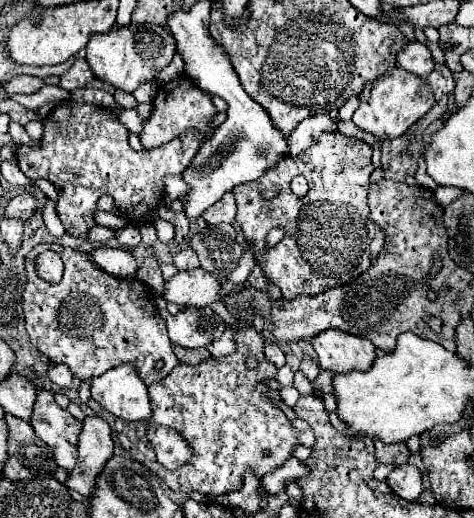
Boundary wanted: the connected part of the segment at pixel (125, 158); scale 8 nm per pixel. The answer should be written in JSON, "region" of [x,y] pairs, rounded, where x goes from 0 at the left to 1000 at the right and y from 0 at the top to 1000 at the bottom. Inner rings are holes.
{"region":[[[154,195],[116,207],[91,234],[91,245],[86,284],[65,288],[44,280],[36,315],[53,338],[103,338],[103,349],[124,361],[124,423],[146,454],[171,461],[200,434],[196,411],[213,376],[234,376],[243,400],[259,403],[276,423],[314,427],[314,415],[323,415],[344,380],[344,342],[382,338],[424,280],[416,261],[390,261],[390,268],[365,268],[365,276],[323,292],[285,292],[268,272],[272,253],[251,237],[243,218]]]}

